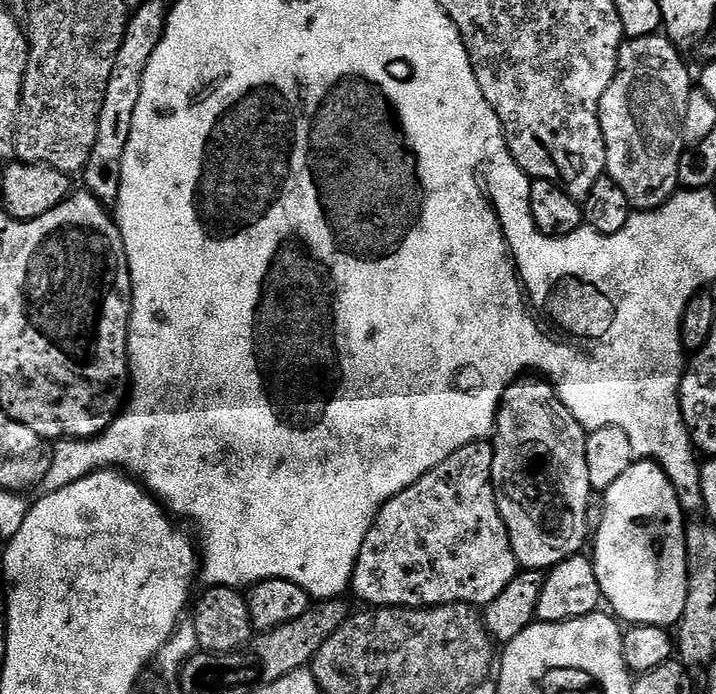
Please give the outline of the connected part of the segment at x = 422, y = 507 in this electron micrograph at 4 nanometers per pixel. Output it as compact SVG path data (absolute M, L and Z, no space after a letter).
M488 440L462 446L418 482L390 498L362 542L350 585L361 605L373 608L438 608L447 604L486 606L510 586L518 565L504 525L504 513L492 485L494 450Z

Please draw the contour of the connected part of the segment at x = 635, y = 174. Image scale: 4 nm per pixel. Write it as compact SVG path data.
M664 34L625 39L614 82L602 94L600 125L606 142L606 174L622 186L622 194L636 210L661 208L678 191L678 162L686 147L682 126L694 84L676 48Z

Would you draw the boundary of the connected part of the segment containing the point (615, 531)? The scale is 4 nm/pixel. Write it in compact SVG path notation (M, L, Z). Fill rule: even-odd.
M637 459L630 470L626 470L626 474L622 474L622 478L603 493L603 500L604 517L601 528L594 533L596 549L590 552L590 559L596 567L600 595L609 604L607 607L628 626L645 624L668 628L679 625L686 610L688 571L684 533L686 513L680 505L676 487L653 460Z

